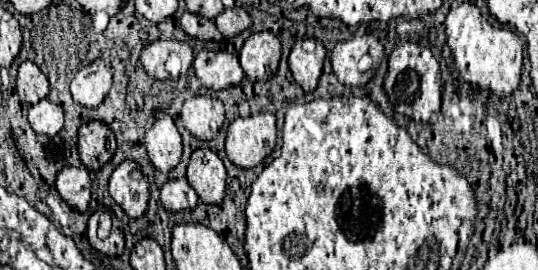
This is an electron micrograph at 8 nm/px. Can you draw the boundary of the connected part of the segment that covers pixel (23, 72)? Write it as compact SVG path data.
M26 60L18 68L16 90L18 90L18 96L22 102L38 104L40 100L44 100L48 96L50 86L48 86L48 78L40 72L40 68L34 62Z

